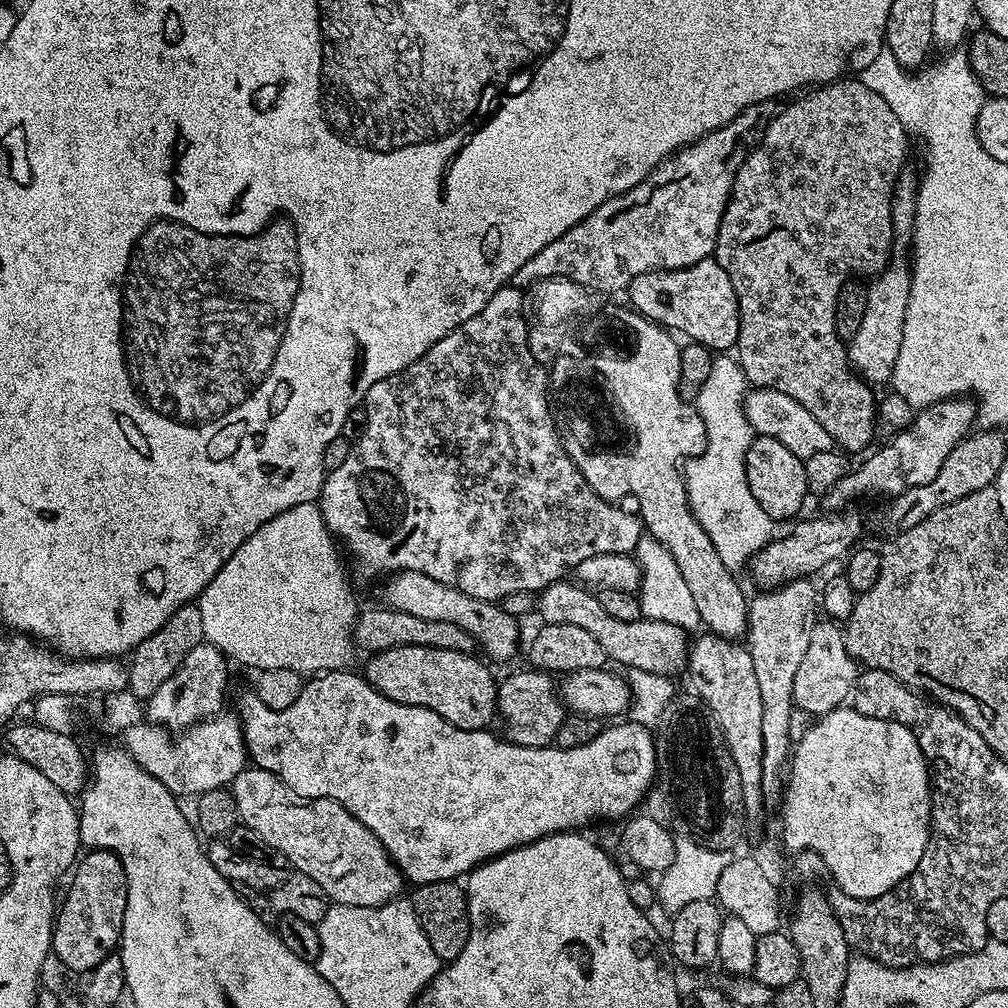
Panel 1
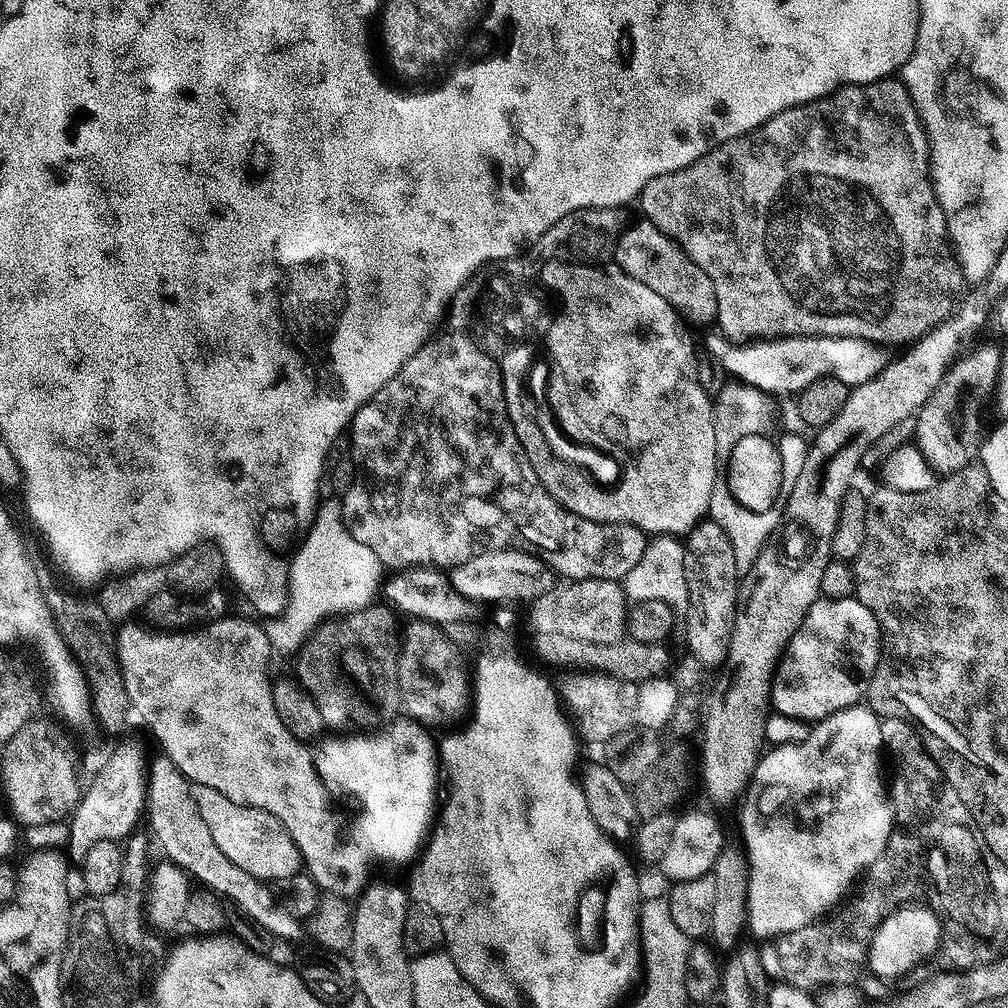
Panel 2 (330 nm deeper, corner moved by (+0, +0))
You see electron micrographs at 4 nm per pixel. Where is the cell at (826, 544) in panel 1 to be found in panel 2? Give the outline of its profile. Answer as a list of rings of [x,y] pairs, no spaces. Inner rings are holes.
[[[984,344],[981,348],[975,348],[973,347],[967,354],[961,356],[949,368],[948,373],[942,378],[942,382],[938,382],[934,394],[921,406],[918,415],[915,417],[914,444],[932,468],[940,474],[951,474],[962,470],[968,464],[973,463],[980,455],[982,442],[960,442],[960,438],[956,436],[956,432],[950,426],[952,422],[948,420],[948,416],[954,416],[954,412],[956,412],[958,396],[960,396],[960,406],[962,406],[962,402],[976,398],[976,409],[983,413],[986,406],[978,406],[978,404],[983,404],[980,396],[984,396],[984,392],[995,393],[997,391],[1000,379],[1001,349],[996,349],[992,344]]]

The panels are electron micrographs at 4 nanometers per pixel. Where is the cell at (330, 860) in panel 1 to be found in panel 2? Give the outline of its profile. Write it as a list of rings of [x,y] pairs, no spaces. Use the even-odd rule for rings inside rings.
[[[197,787],[194,795],[202,814],[202,822],[206,822],[206,827],[210,830],[210,838],[214,838],[218,850],[222,850],[222,854],[230,862],[234,862],[234,866],[265,882],[283,882],[301,871],[302,861],[298,846],[280,820],[261,808],[243,808],[240,804],[230,802],[212,788]]]

